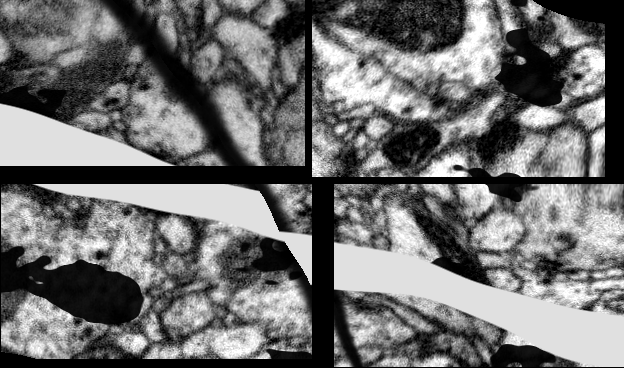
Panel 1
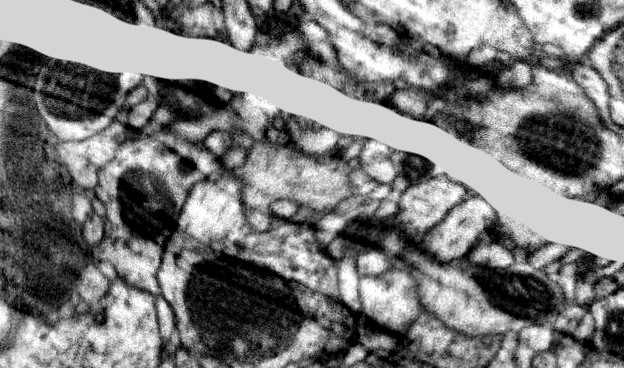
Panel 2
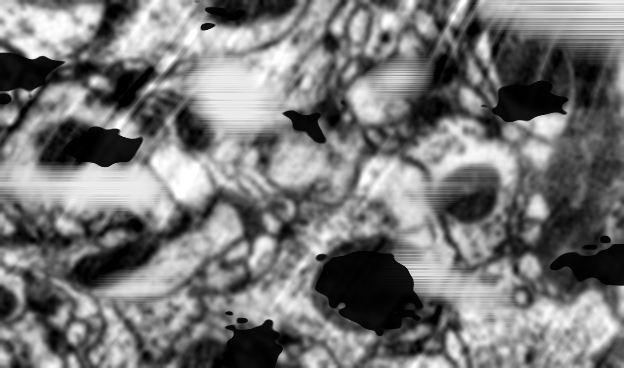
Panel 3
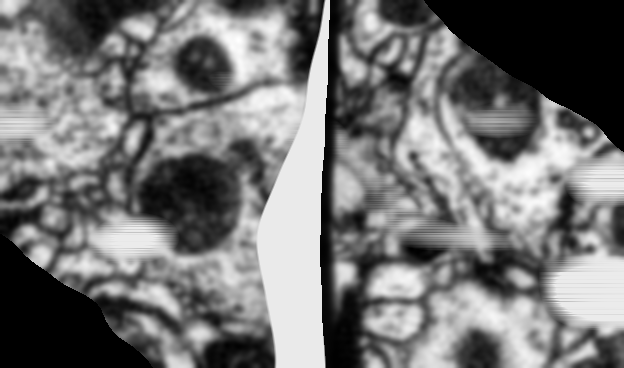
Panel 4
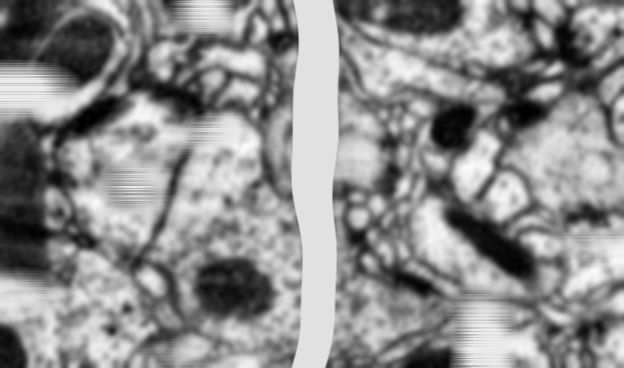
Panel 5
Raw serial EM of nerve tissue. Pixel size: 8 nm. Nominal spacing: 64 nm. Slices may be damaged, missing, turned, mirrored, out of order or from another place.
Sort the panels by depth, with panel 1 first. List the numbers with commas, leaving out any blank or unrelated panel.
1, 5, 4, 3, 2

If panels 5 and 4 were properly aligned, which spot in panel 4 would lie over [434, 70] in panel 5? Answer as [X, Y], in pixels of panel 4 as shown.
[460, 184]

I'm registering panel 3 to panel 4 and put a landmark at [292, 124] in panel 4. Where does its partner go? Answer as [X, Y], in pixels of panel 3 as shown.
[378, 177]

